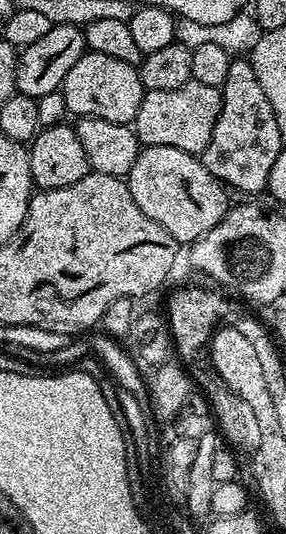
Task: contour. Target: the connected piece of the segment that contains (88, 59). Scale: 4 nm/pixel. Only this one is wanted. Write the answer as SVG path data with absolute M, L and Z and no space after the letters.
M87 50L80 62L68 70L60 91L67 113L74 115L75 112L75 117L95 116L113 124L130 124L136 118L136 110L140 110L144 89L135 65Z

